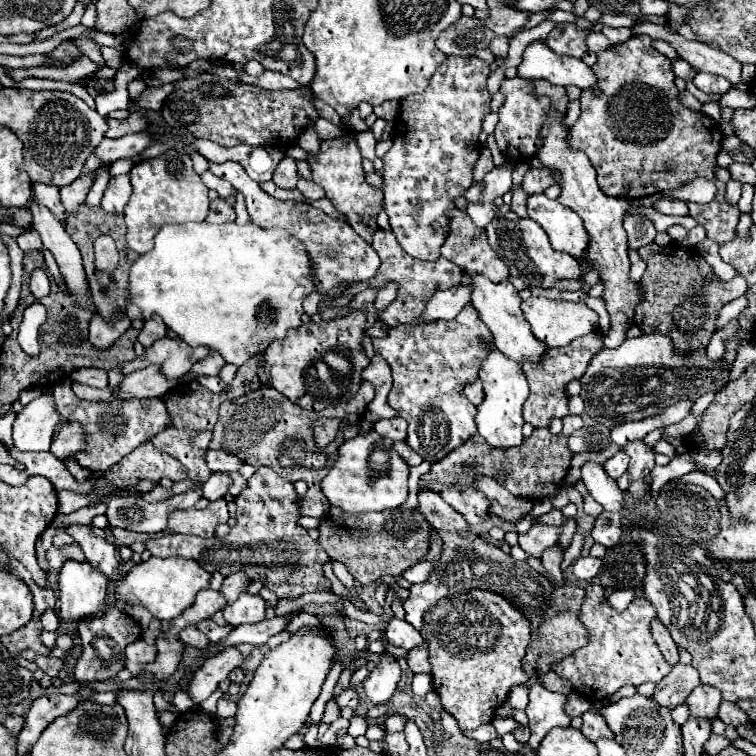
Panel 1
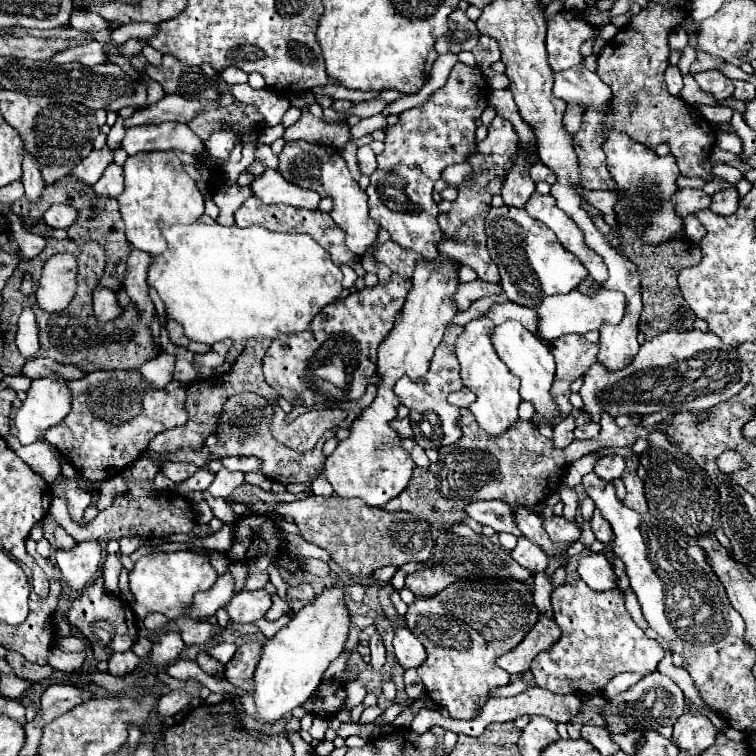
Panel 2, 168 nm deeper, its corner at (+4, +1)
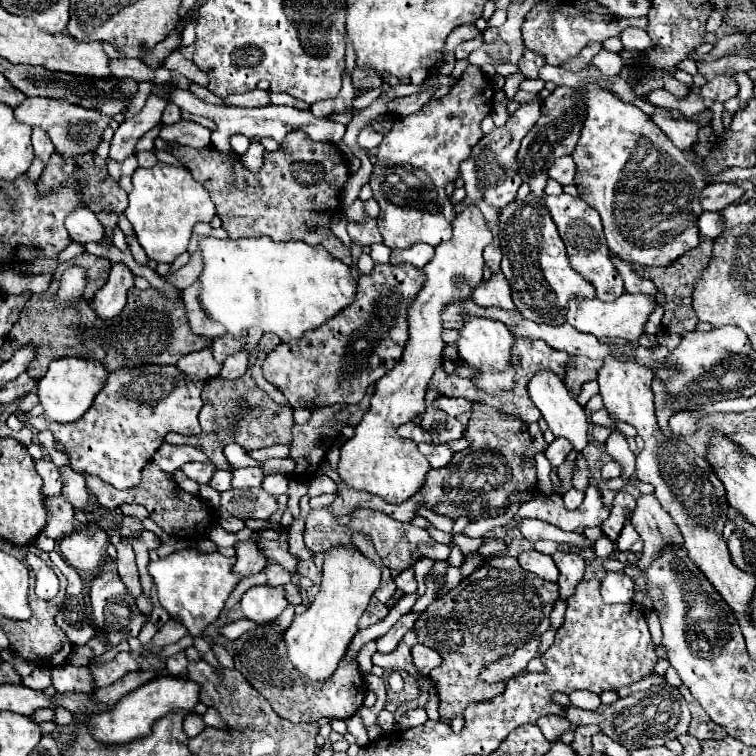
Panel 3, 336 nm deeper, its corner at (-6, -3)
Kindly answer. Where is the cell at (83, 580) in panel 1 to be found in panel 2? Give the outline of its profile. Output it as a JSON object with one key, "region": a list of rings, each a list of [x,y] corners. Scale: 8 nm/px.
{"region":[[[88,540],[88,542],[76,544],[68,552],[58,550],[56,566],[60,568],[62,578],[66,580],[72,592],[86,590],[92,584],[92,580],[100,574],[100,566],[102,566],[100,542]]]}

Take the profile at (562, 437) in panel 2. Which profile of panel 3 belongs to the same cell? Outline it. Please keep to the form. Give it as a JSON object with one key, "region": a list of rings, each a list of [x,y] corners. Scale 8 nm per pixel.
{"region":[[[556,438],[546,450],[544,450],[544,454],[546,454],[546,458],[550,460],[550,464],[554,466],[554,468],[558,468],[564,460],[566,460],[566,456],[570,454],[570,442],[566,440],[566,438]]]}

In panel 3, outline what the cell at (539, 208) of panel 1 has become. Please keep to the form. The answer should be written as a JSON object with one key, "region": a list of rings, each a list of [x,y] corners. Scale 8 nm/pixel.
{"region":[[[568,194],[546,196],[546,206],[548,206],[548,210],[550,210],[550,214],[558,226],[560,238],[566,244],[570,266],[574,266],[574,270],[578,274],[582,274],[582,278],[586,278],[596,288],[596,296],[600,300],[610,302],[610,300],[620,298],[624,294],[624,282],[622,282],[620,272],[616,270],[616,266],[610,260],[606,238],[602,232],[600,214],[594,208],[590,208],[584,200],[572,198]]]}

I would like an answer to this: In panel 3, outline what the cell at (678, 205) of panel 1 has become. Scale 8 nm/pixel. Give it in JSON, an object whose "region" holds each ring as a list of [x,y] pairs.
{"region":[[[714,182],[704,188],[700,202],[704,210],[720,212],[730,204],[740,202],[744,196],[744,188],[740,188],[736,182]]]}

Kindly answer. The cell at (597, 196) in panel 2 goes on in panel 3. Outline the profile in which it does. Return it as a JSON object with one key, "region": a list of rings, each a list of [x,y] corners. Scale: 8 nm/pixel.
{"region":[[[562,156],[558,158],[552,168],[548,170],[550,178],[554,178],[556,182],[560,184],[574,184],[574,172],[576,172],[576,166],[574,166],[574,160],[572,156]]]}

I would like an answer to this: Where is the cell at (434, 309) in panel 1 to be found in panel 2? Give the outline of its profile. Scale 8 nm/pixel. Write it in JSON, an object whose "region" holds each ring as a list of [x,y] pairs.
{"region":[[[468,282],[468,284],[460,284],[458,290],[454,292],[454,304],[458,308],[458,312],[466,310],[474,300],[482,298],[482,296],[492,296],[492,294],[500,294],[502,288],[500,284],[488,284],[488,282]]]}

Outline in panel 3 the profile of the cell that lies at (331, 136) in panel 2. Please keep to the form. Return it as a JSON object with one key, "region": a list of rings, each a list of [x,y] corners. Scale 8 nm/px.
{"region":[[[370,124],[360,132],[360,136],[358,136],[358,144],[362,146],[362,148],[366,148],[366,150],[370,150],[370,148],[376,148],[380,142],[382,142],[382,134],[380,132],[376,132]]]}

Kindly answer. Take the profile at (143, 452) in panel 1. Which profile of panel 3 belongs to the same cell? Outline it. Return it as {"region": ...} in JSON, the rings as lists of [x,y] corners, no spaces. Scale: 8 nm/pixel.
{"region":[[[190,462],[190,464],[182,466],[182,472],[184,472],[184,474],[188,476],[188,478],[196,480],[198,484],[208,484],[208,482],[210,482],[210,478],[214,476],[216,468],[214,468],[212,464],[202,464],[202,462]]]}

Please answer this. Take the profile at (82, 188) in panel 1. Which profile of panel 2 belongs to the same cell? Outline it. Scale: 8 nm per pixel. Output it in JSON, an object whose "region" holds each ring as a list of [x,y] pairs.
{"region":[[[104,146],[102,150],[94,150],[90,156],[86,156],[76,170],[72,170],[72,176],[76,178],[76,182],[84,182],[86,186],[94,186],[94,182],[102,176],[104,168],[112,162],[112,150],[108,150],[108,146]]]}

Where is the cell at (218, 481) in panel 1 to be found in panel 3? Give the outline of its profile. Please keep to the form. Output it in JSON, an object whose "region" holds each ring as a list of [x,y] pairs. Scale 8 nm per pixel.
{"region":[[[240,468],[240,470],[234,470],[232,488],[238,488],[238,490],[254,488],[254,486],[260,486],[262,480],[264,480],[264,472],[260,468]]]}

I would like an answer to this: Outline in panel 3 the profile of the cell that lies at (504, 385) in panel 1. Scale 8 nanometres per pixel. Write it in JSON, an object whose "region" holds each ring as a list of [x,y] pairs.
{"region":[[[466,316],[464,326],[460,328],[460,336],[456,340],[458,354],[466,360],[466,364],[478,368],[478,376],[474,378],[476,386],[486,392],[500,392],[510,390],[514,386],[514,370],[510,368],[510,348],[512,348],[512,334],[506,324],[500,320],[488,320],[478,316]]]}

